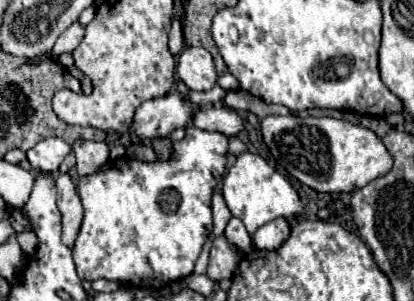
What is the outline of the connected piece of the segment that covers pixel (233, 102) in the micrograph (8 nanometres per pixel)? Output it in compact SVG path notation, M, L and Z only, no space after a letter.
M242 89L228 91L224 97L224 103L234 111L252 111L260 119L268 117L268 115L288 115L288 109L278 107L278 105L266 105L264 101L260 101L258 97L252 97L250 93L246 93Z

